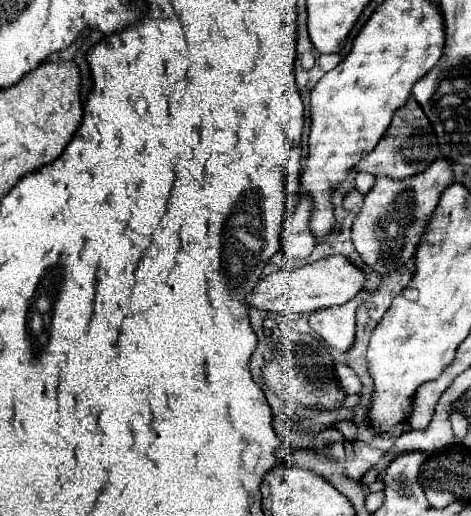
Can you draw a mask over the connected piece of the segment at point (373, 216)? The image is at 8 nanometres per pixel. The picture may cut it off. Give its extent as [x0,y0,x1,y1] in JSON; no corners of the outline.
[352,158,452,276]

